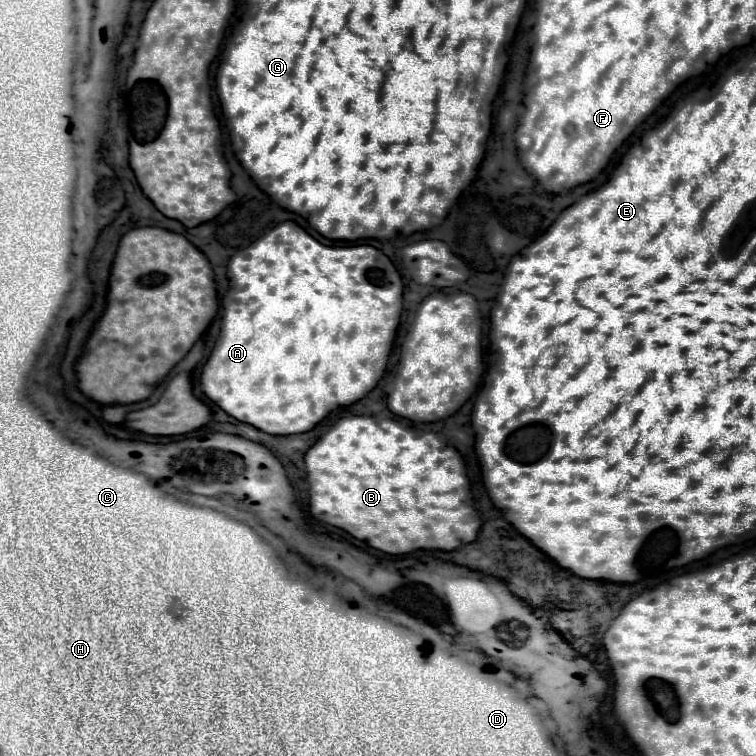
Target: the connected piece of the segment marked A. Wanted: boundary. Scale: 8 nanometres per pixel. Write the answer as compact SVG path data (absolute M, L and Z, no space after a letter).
M284 221L270 229L264 237L260 237L254 245L242 249L236 253L230 263L228 263L228 279L232 283L230 291L224 295L222 305L224 305L224 319L222 319L222 329L220 329L220 339L204 365L202 371L202 389L210 401L220 405L228 415L236 417L238 421L250 423L260 431L266 431L270 435L292 435L292 433L304 433L310 431L314 425L318 425L330 411L352 405L360 401L368 391L376 387L380 377L384 375L388 355L392 349L392 341L400 323L400 313L402 313L402 277L396 271L394 263L376 247L372 245L324 245L318 239L314 239L310 233L306 233L298 223L294 221Z

